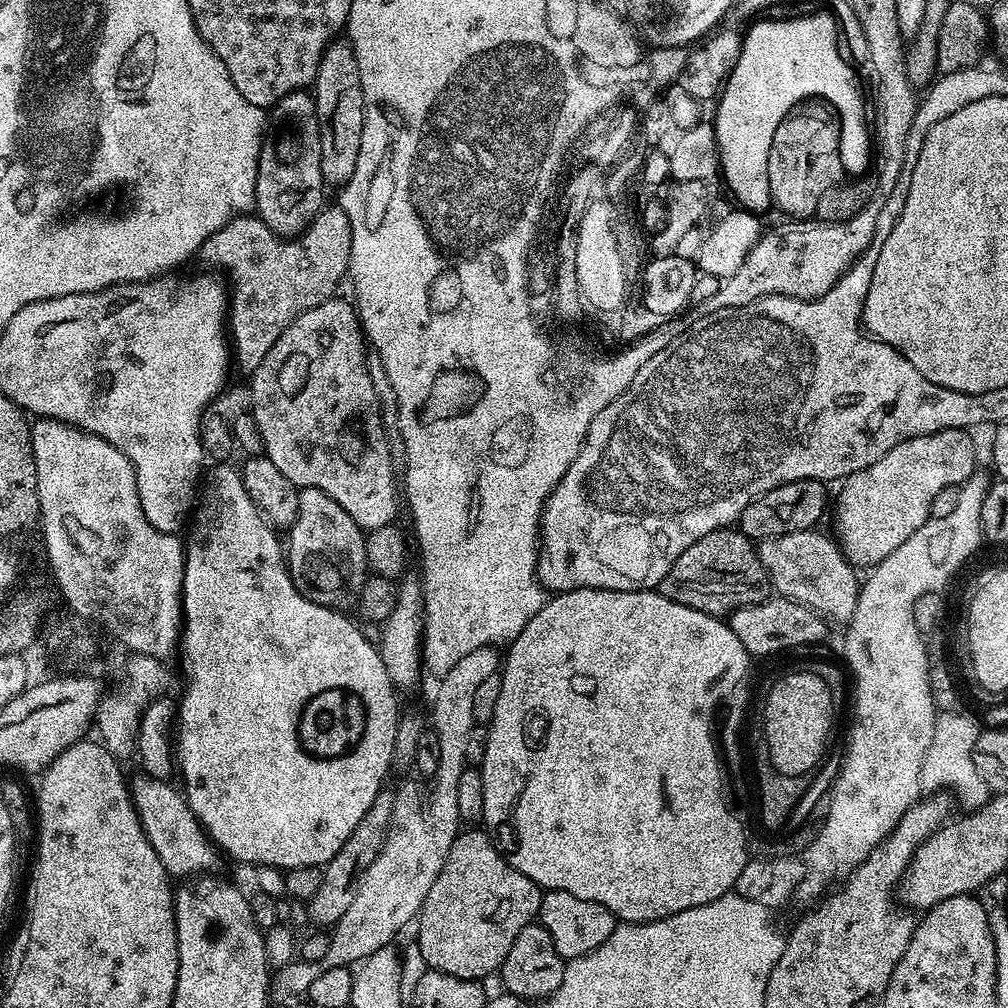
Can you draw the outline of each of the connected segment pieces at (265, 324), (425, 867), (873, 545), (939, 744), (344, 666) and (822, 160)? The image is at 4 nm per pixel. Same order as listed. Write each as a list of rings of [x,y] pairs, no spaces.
[[[338,206],[321,208],[307,230],[295,238],[281,238],[274,234],[255,214],[236,216],[230,222],[226,222],[222,230],[206,238],[198,253],[199,259],[202,258],[206,263],[221,268],[216,270],[223,273],[230,285],[226,328],[230,333],[230,351],[237,369],[240,367],[244,374],[251,374],[260,365],[262,358],[266,358],[270,346],[274,346],[274,342],[282,338],[286,326],[290,326],[290,322],[298,318],[298,314],[306,314],[306,310],[314,310],[314,306],[337,295],[336,287],[343,280],[345,283],[348,276],[351,245],[350,218],[346,218],[346,214]]]
[[[489,646],[473,650],[466,654],[446,674],[439,677],[436,688],[436,697],[432,700],[432,712],[430,708],[430,728],[438,734],[438,770],[430,777],[432,784],[428,792],[419,784],[421,781],[408,780],[401,788],[395,789],[396,801],[394,802],[394,814],[388,823],[388,832],[384,835],[384,841],[380,847],[380,853],[370,862],[370,870],[366,870],[362,878],[362,886],[358,886],[358,895],[354,897],[354,903],[350,910],[342,914],[342,918],[331,929],[328,951],[324,958],[318,961],[293,960],[277,971],[274,978],[274,992],[280,996],[305,995],[311,983],[326,969],[342,968],[345,966],[359,965],[374,950],[382,950],[393,943],[392,939],[407,926],[415,921],[420,914],[422,902],[426,902],[426,894],[430,894],[430,886],[434,886],[434,878],[442,870],[446,862],[446,854],[450,854],[450,846],[454,846],[456,837],[462,831],[462,821],[458,814],[458,781],[462,779],[465,768],[469,767],[466,758],[466,746],[470,743],[470,730],[477,727],[474,718],[474,693],[482,678],[490,678],[490,674],[500,672],[502,668],[502,652],[499,647]]]
[[[943,428],[940,432],[929,436],[910,438],[894,446],[890,454],[882,454],[882,458],[878,458],[874,466],[858,470],[839,485],[840,497],[837,500],[835,497],[834,500],[834,512],[836,508],[834,536],[849,564],[860,570],[880,564],[887,556],[894,554],[894,550],[898,550],[898,546],[902,546],[902,542],[906,542],[906,538],[910,538],[914,530],[918,530],[928,521],[930,506],[934,502],[934,497],[938,495],[938,490],[946,490],[946,486],[960,488],[972,477],[978,468],[976,444],[972,441],[972,436],[971,431],[963,428]]]
[[[961,710],[959,712],[954,712],[954,713],[941,712],[939,713],[939,715],[937,715],[936,721],[934,722],[934,738],[930,738],[930,746],[926,750],[926,758],[922,762],[922,774],[920,775],[920,786],[921,789],[923,789],[923,791],[928,794],[936,794],[939,793],[941,790],[947,790],[949,793],[951,793],[953,797],[955,797],[955,799],[958,801],[958,804],[959,804],[958,799],[960,799],[960,804],[962,807],[964,807],[964,810],[975,810],[977,808],[981,808],[981,806],[985,804],[986,801],[988,801],[988,799],[990,799],[990,791],[988,792],[988,787],[990,787],[990,784],[989,781],[985,778],[985,776],[982,775],[981,772],[978,770],[978,766],[974,766],[974,742],[978,742],[978,738],[980,737],[980,733],[982,731],[981,721],[977,719],[977,717],[976,721],[974,717],[967,716],[966,713],[967,711]]]
[[[216,462],[211,465],[203,473],[203,483],[208,483],[208,489],[199,497],[198,503],[194,508],[194,515],[191,517],[190,524],[193,528],[187,529],[188,540],[183,541],[184,546],[184,577],[182,578],[182,631],[180,633],[180,642],[178,645],[178,661],[184,667],[184,693],[178,696],[178,715],[174,721],[174,764],[178,769],[178,776],[184,779],[182,783],[182,791],[188,799],[190,810],[194,810],[194,814],[200,819],[200,825],[204,827],[204,831],[208,833],[208,837],[212,839],[213,844],[221,853],[224,852],[232,860],[241,860],[247,866],[255,866],[265,864],[271,868],[287,870],[289,868],[297,868],[298,866],[314,866],[319,868],[328,864],[334,858],[334,854],[338,854],[342,850],[342,846],[346,842],[346,838],[350,838],[350,834],[354,834],[354,830],[358,826],[358,822],[362,822],[362,814],[366,814],[366,810],[370,810],[370,802],[374,802],[374,798],[380,793],[381,788],[385,787],[384,780],[390,773],[392,768],[392,755],[394,754],[394,738],[398,730],[398,722],[400,721],[401,705],[396,705],[397,689],[387,674],[387,667],[383,665],[380,657],[380,649],[375,643],[372,644],[347,620],[346,615],[338,614],[337,609],[328,607],[317,607],[312,601],[308,601],[295,588],[291,574],[288,572],[286,563],[286,548],[278,537],[277,529],[273,528],[263,514],[254,506],[254,502],[250,502],[250,494],[246,494],[246,490],[240,481],[240,473],[235,467],[231,468],[231,463]]]
[[[808,93],[808,96],[789,104],[784,115],[776,122],[769,137],[768,152],[765,152],[768,203],[776,204],[776,208],[784,208],[784,213],[792,212],[792,216],[809,216],[813,222],[833,224],[843,224],[863,210],[866,206],[864,192],[860,192],[860,188],[852,188],[852,176],[860,176],[860,171],[848,168],[842,159],[843,125],[844,112],[840,112],[840,104],[836,104],[836,100],[828,100],[828,96]]]

